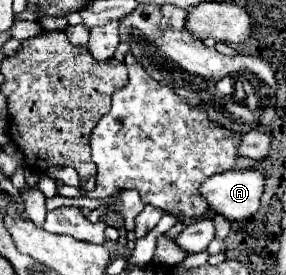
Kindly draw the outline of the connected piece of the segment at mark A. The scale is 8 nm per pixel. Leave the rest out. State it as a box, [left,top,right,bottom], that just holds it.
[200,170,266,220]

